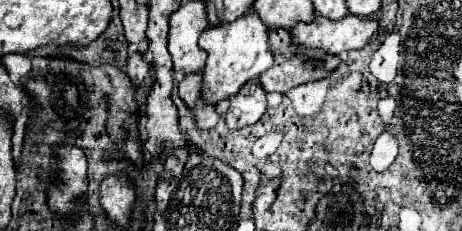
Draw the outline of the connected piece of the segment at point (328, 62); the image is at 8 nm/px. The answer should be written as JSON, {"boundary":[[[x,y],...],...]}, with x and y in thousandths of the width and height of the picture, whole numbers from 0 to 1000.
{"boundary":[[[587,130],[582,139],[582,216],[595,242],[595,277],[561,329],[565,372],[569,372],[574,398],[608,398],[608,407],[621,407],[630,381],[639,381],[647,364],[682,355],[690,338],[712,329],[734,286],[734,268],[738,268],[734,251],[712,242],[712,234],[695,234],[690,216],[660,216],[660,234],[639,242],[634,234],[634,199],[626,199],[626,139],[621,130]]]}

